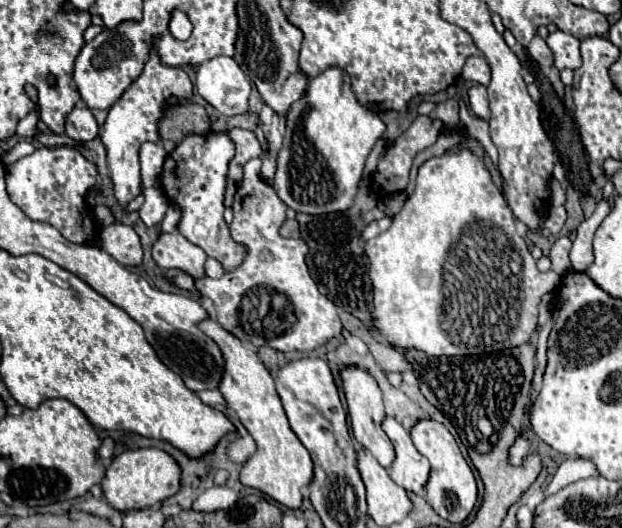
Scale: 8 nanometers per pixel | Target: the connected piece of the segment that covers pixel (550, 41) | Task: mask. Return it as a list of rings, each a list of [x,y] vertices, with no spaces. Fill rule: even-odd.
[[[554,31],[548,35],[546,45],[550,47],[552,55],[554,55],[554,65],[562,71],[562,69],[578,69],[578,65],[582,65],[580,61],[572,61],[574,57],[580,57],[580,51],[574,47],[572,35],[564,33],[564,31]],[[560,57],[560,61],[558,61]]]

